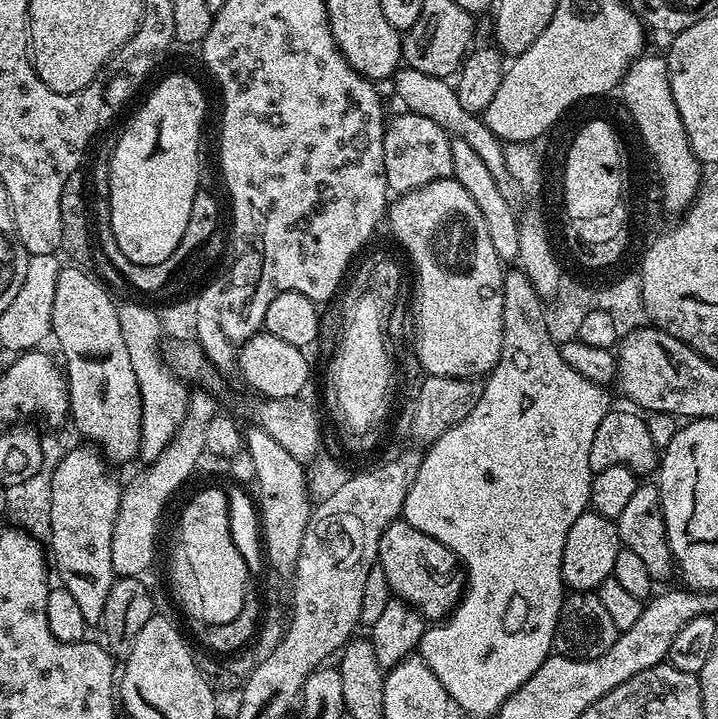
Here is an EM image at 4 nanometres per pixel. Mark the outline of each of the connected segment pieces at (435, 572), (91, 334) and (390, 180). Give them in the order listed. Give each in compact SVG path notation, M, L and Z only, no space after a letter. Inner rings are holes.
M401 518L395 520L379 539L378 566L386 574L393 595L403 600L430 622L445 619L459 604L464 580L458 561L448 548L423 532L414 530Z
M71 266L61 267L58 274L58 282L55 287L52 328L51 335L60 343L60 352L64 355L62 359L62 368L66 373L68 382L68 410L70 413L70 424L73 424L82 435L85 436L89 445L95 446L101 457L105 461L113 460L116 464L124 464L127 460L136 460L140 451L140 435L142 434L142 398L138 390L138 378L134 374L134 365L130 362L130 353L126 351L126 342L122 342L122 330L118 326L118 304L117 301L112 301L112 296L92 277L91 271L74 268Z
M407 110L401 113L393 120L391 117L384 126L384 165L389 193L413 192L435 180L449 179L452 176L452 140L448 133L442 130L442 126L438 126L438 122L422 118L422 114Z

